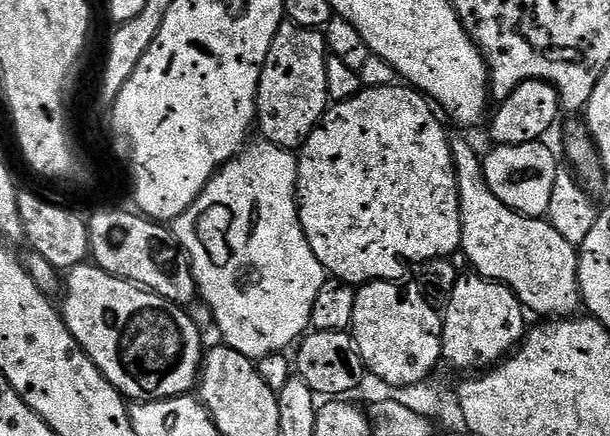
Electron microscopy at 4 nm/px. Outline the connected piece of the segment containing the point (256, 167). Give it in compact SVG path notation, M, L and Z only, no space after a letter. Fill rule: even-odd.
M255 142L216 171L198 200L171 223L170 229L188 253L199 297L216 317L224 345L242 352L242 356L259 360L268 354L287 351L288 345L291 347L303 339L312 326L311 310L326 271L318 256L314 256L314 248L310 248L300 223L300 204L296 200L297 155L273 142Z

